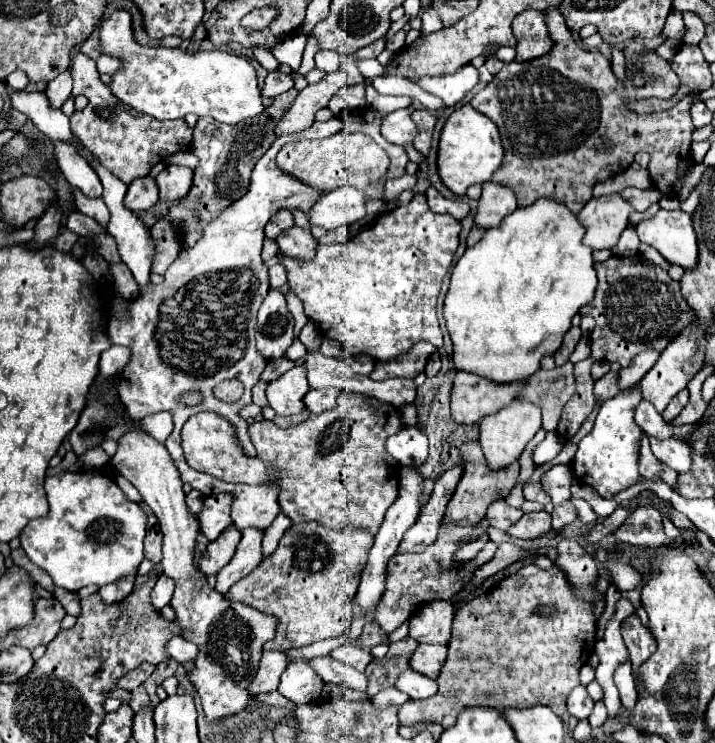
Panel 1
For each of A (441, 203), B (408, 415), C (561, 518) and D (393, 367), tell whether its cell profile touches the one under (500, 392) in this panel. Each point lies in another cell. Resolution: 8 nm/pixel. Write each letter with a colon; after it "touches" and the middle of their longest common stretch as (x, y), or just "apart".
A: apart
B: apart
C: apart
D: apart

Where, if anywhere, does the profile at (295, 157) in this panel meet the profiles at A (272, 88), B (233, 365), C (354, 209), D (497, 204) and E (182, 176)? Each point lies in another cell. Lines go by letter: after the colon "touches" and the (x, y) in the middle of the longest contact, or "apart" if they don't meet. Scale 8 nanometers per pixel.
A: apart
B: touches (351, 131)
C: touches (349, 186)
D: apart
E: apart

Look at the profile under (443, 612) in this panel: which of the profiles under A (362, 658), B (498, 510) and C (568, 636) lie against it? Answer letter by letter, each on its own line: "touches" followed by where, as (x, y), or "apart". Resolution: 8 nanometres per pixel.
A: apart
B: apart
C: touches (450, 626)

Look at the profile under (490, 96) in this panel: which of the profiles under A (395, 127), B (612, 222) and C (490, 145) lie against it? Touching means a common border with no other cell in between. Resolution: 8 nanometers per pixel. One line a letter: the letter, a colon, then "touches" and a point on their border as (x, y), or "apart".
A: apart
B: touches (584, 205)
C: touches (499, 134)

